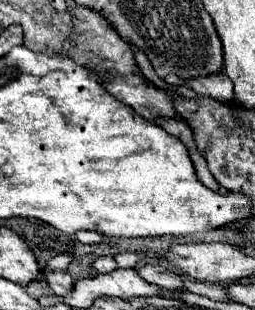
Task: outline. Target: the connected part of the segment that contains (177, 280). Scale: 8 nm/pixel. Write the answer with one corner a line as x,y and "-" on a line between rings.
145,265
145,267
137,267
137,273
147,281
147,283
153,283
153,285
159,285
159,287
165,287
165,289
173,289
173,291
179,291
183,289
183,281
181,277
171,271
171,269
165,269
161,265

